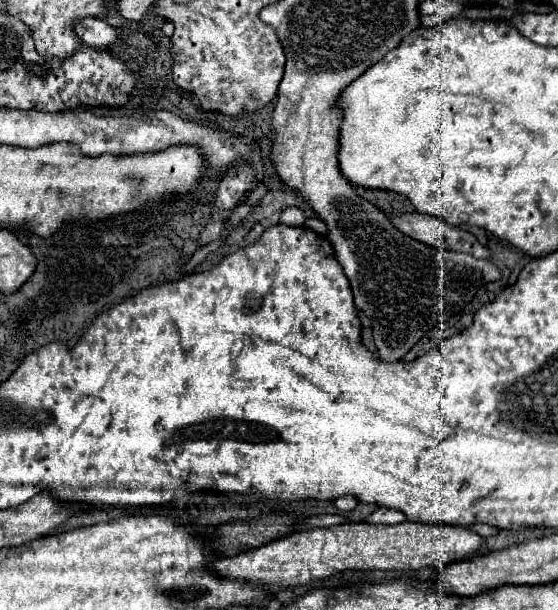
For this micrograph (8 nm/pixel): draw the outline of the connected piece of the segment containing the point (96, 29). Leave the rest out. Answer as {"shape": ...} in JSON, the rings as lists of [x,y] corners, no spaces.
{"shape":[[[84,18],[74,24],[76,34],[82,38],[84,44],[90,48],[104,48],[108,50],[112,44],[118,42],[118,32],[112,30],[110,24],[106,24],[100,18]]]}

